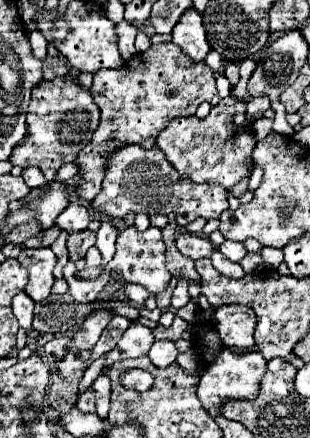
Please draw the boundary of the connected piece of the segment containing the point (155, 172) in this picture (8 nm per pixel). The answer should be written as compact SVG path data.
M132 143L130 147L120 147L108 157L106 177L102 181L102 191L92 201L96 211L106 213L108 217L124 217L126 213L176 213L178 225L186 227L196 217L218 219L224 209L228 209L228 193L220 185L196 185L190 179L182 179L178 171L166 161L160 147L140 147Z

